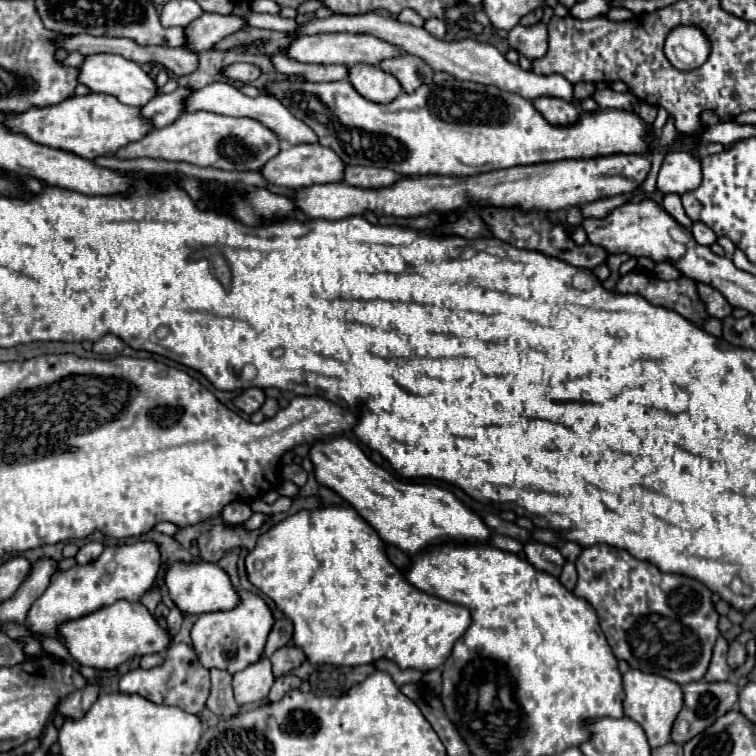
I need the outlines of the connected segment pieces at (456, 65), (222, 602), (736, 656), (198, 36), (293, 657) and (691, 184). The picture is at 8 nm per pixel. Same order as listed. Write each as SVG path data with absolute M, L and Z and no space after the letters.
M376 12L370 14L360 14L360 16L330 16L324 20L316 20L312 18L308 24L298 26L298 34L322 34L322 32L350 32L350 34L372 34L380 40L386 40L390 44L394 44L396 48L400 48L402 52L410 52L414 56L420 56L422 60L426 60L432 70L444 70L452 76L456 76L458 80L470 80L470 82L478 82L478 84L492 84L498 86L500 90L506 92L514 92L526 100L534 100L538 96L556 96L568 102L572 100L572 84L562 78L560 74L534 74L534 72L526 72L522 70L518 64L510 64L494 46L490 44L482 44L474 38L466 38L460 42L444 42L438 40L434 36L430 36L424 28L416 28L410 24L402 24L396 18L390 16L382 16Z
M174 562L166 574L166 588L170 600L184 614L204 614L218 610L232 610L238 604L238 592L230 584L228 574L212 562Z
M730 642L730 650L728 650L728 666L732 670L736 670L738 666L742 666L746 662L746 648L740 642Z
M204 12L200 18L196 18L194 22L190 22L184 28L184 36L186 36L184 48L200 54L204 50L210 50L222 38L238 32L244 24L246 24L244 18L238 18L232 14L220 16L220 14L206 14Z
M282 646L270 656L270 662L272 662L272 670L278 678L278 676L290 672L292 668L298 668L304 662L304 654L296 646Z
M678 150L668 152L662 168L658 172L656 188L662 194L686 194L698 188L702 182L702 166L700 160L694 158L690 152Z

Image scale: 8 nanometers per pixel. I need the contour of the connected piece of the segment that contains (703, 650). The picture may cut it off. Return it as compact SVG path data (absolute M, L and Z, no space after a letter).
M596 544L582 548L582 554L576 560L578 582L572 594L576 598L586 600L598 614L600 628L608 638L608 644L618 660L626 660L630 668L638 668L642 672L660 674L678 684L688 684L694 680L702 680L710 658L718 632L718 612L712 602L712 592L698 580L684 574L668 574L658 566L634 558L630 552L622 548L614 548L608 544Z

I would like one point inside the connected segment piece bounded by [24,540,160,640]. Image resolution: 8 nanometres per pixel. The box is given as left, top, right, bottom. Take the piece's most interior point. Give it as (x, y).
(126, 572)

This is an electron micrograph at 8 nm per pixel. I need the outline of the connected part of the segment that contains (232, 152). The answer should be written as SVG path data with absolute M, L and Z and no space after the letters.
M214 112L182 114L176 122L166 128L148 132L142 140L116 150L116 158L162 158L170 162L190 162L202 168L220 170L260 170L280 150L278 136L252 118L234 118Z

